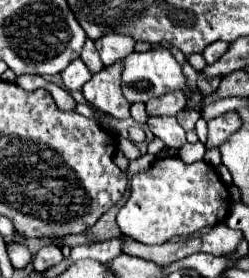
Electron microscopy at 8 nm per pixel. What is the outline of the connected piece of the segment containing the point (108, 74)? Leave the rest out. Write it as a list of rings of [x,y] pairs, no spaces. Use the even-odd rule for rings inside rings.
[[[121,61],[105,67],[103,71],[95,73],[81,89],[85,101],[89,101],[95,109],[113,115],[115,119],[127,119],[129,115],[129,101],[121,95]]]

